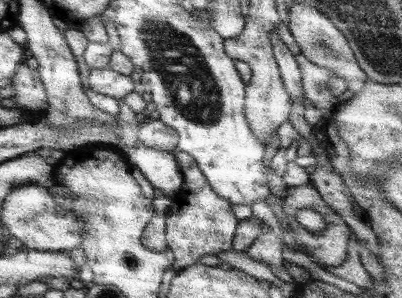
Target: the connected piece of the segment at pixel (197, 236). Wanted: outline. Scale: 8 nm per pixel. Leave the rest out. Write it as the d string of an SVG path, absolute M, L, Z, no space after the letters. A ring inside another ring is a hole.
M178 150L173 154L181 168L182 186L171 196L168 207L165 228L167 248L174 256L172 268L174 271L194 265L206 255L218 255L232 249L235 230L239 219L232 213L230 201L220 198L208 184L203 172L198 168L194 159L185 152Z

